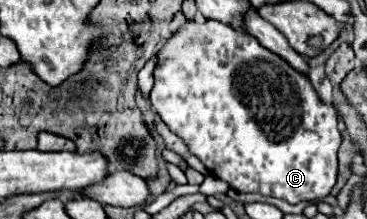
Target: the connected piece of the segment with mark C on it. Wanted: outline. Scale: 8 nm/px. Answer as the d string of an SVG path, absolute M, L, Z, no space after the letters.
M214 19L186 21L162 43L156 57L152 107L214 177L226 181L234 191L260 193L288 203L320 201L332 191L338 175L336 151L342 143L342 117L334 105L326 105L318 97L304 73L262 47L252 35Z

